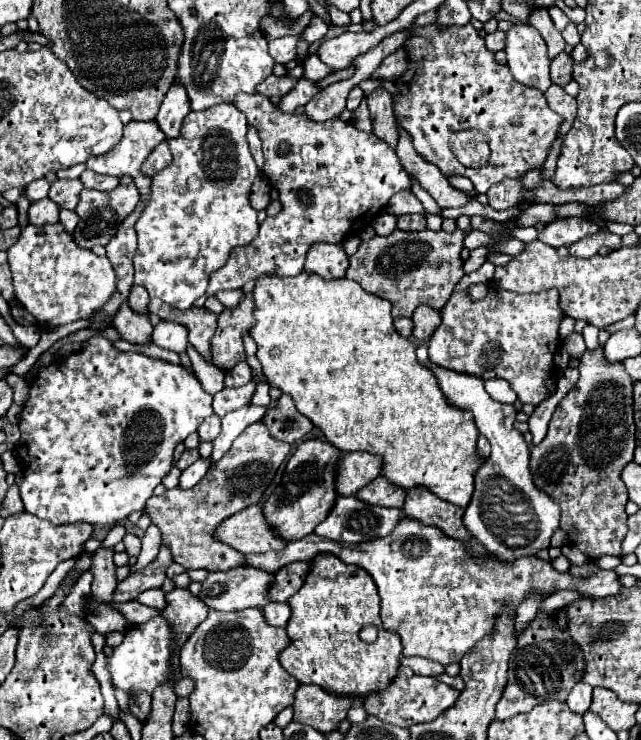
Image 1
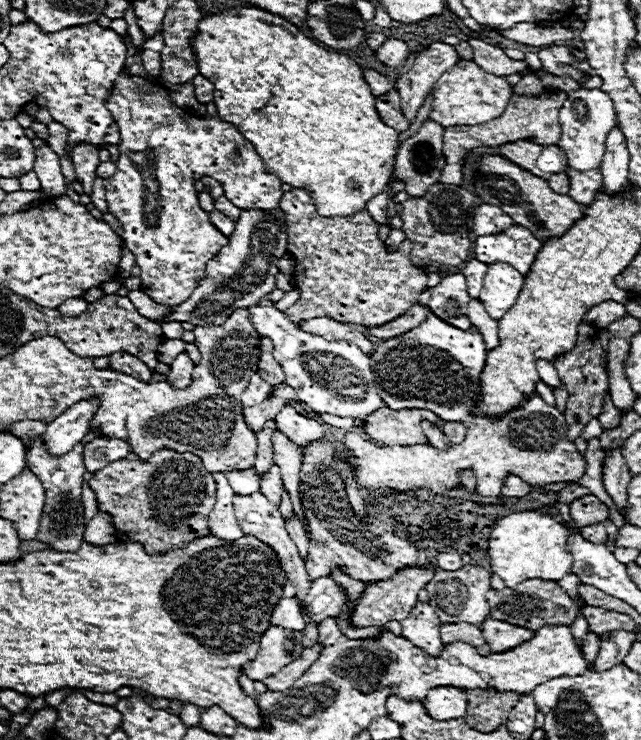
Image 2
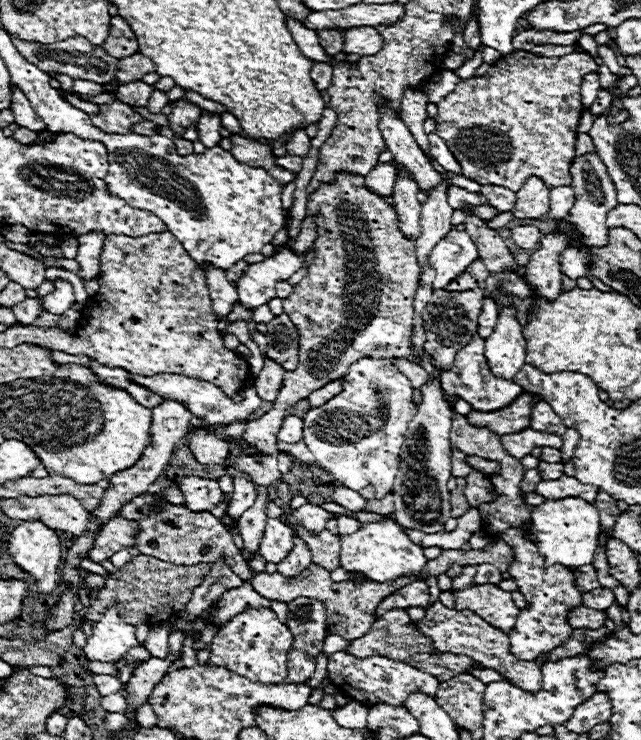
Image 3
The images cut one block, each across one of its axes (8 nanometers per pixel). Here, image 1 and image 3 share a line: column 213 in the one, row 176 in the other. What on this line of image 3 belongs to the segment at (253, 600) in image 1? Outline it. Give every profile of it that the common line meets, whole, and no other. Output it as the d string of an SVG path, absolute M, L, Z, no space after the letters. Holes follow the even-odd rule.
M586 154L580 158L574 158L570 164L570 174L572 174L572 188L576 192L574 206L570 208L568 222L576 226L576 232L582 236L582 244L586 246L596 246L602 248L608 244L608 226L606 226L606 216L610 208L618 204L616 200L616 188L606 172L606 166L596 154Z

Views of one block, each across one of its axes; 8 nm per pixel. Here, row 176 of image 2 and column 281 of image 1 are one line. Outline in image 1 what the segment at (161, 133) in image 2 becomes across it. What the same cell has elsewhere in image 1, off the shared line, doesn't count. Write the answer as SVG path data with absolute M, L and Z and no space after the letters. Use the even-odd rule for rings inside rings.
M238 94L238 98L234 98L232 104L234 104L240 112L246 114L248 126L254 126L254 128L258 130L260 140L262 140L262 152L264 152L264 158L266 158L266 162L264 162L264 174L266 174L266 178L270 180L270 184L278 190L280 202L282 202L284 208L282 208L282 212L280 212L276 218L266 218L266 220L260 224L258 238L256 238L250 246L246 246L246 250L234 250L234 254L230 254L226 266L224 266L222 270L216 270L216 272L212 274L210 286L208 286L208 294L210 294L210 296L214 296L218 290L240 290L246 282L256 280L256 278L260 278L262 274L266 274L266 276L298 276L298 274L302 272L306 252L310 250L310 246L312 246L314 242L332 242L332 244L336 244L336 242L346 240L348 236L352 236L352 232L360 232L362 228L366 228L366 226L372 222L372 220L368 220L368 218L376 216L376 214L388 204L388 200L390 200L396 192L402 192L402 190L410 190L410 188L412 188L410 178L406 178L406 174L402 174L402 166L398 166L398 158L396 158L394 150L390 150L390 146L386 146L386 142L378 142L378 138L374 138L374 134L368 134L368 132L358 130L352 122L342 122L342 120L338 120L338 118L328 120L328 122L314 122L314 120L310 120L310 118L304 118L304 114L280 112L278 106L270 102L270 98L260 96L260 94Z

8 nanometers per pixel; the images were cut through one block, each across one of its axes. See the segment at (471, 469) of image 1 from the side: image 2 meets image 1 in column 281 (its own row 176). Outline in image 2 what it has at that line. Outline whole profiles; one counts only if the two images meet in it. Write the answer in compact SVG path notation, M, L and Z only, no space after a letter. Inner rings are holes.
M236 6L236 8L224 8L222 12L208 12L200 24L198 24L198 32L192 38L192 52L198 60L198 68L200 74L206 76L212 84L214 84L214 104L218 108L218 116L230 124L234 124L242 136L246 136L246 140L250 140L258 152L258 156L262 158L266 172L272 172L274 176L278 176L284 184L290 184L292 188L300 188L310 192L310 196L314 196L316 204L318 204L318 212L322 216L350 216L356 210L362 210L370 198L374 198L376 194L382 194L390 182L390 172L394 166L394 148L396 148L396 138L398 132L386 124L380 122L376 106L374 106L374 96L370 92L370 86L366 84L364 76L362 76L362 68L350 60L344 54L336 54L336 52L328 52L324 48L320 48L318 44L314 44L308 36L304 36L294 24L290 24L286 18L272 14L264 8L256 8L256 6Z

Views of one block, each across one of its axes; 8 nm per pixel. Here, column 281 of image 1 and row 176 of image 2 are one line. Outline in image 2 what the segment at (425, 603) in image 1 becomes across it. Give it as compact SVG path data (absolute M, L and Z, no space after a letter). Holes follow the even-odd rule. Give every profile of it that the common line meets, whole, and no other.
M560 172L558 176L550 176L548 184L550 184L550 188L554 188L554 192L558 192L558 194L568 194L568 190L570 190L570 178L566 176L566 172Z

